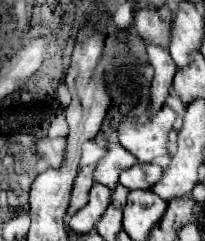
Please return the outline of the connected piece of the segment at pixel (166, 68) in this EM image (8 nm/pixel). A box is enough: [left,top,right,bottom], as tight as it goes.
[148,44,178,112]

